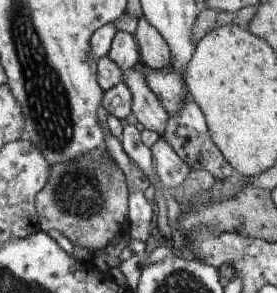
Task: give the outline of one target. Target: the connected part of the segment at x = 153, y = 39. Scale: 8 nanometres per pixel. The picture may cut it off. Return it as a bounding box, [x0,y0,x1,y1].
[135,17,170,69]

